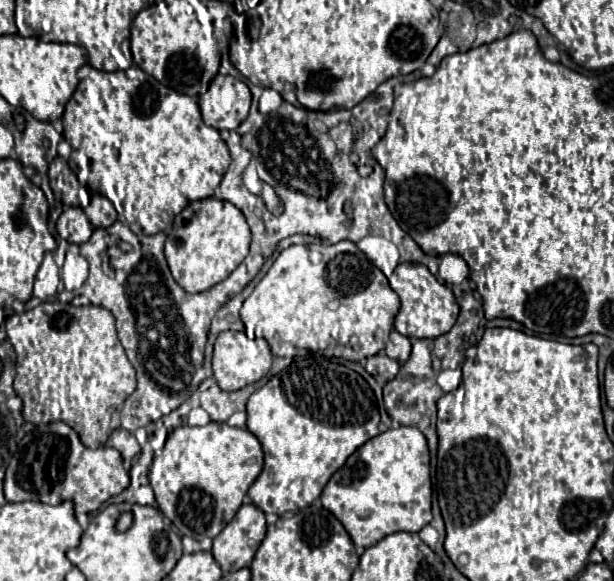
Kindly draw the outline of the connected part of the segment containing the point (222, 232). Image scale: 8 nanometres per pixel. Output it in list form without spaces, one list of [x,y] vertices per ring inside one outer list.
[[[212,196],[212,198],[190,202],[176,216],[174,226],[172,226],[172,232],[168,234],[166,244],[164,244],[164,254],[166,254],[166,260],[168,260],[168,266],[170,266],[170,272],[172,272],[174,280],[186,292],[198,294],[198,292],[204,292],[204,290],[216,286],[218,282],[226,280],[238,268],[238,264],[246,258],[248,246],[250,246],[250,230],[248,230],[248,224],[246,224],[244,214],[234,204],[224,202],[224,200],[218,200],[218,198]]]

